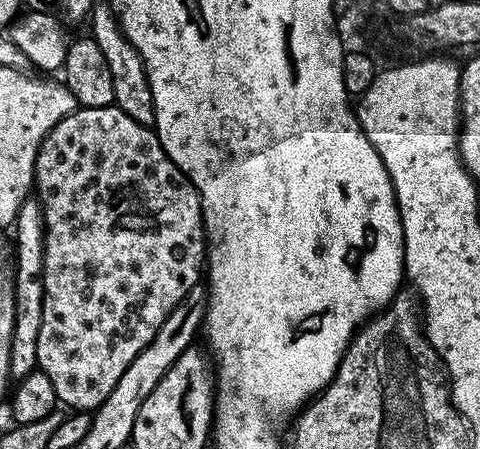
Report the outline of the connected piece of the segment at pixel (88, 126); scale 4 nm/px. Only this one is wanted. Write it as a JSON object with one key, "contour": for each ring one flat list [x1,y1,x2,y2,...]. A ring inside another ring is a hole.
{"contour":[[115,105,110,107,78,106,75,111,71,111,68,116,58,121,58,125,54,125,54,129,50,129,50,133,46,133,46,137,36,154,34,191,44,214,44,300,42,301,42,329,38,329,38,361,36,366,42,373,46,373,46,377,50,377,50,385,54,385,56,398,65,408,72,407,68,409,73,412,87,411,92,413,106,401,106,397,110,397,110,389,114,389,114,385,118,385,118,377,122,377,122,373,126,373,130,361,134,361,134,357,138,357,138,353,142,353,142,349,146,349,146,345,150,345,150,341,154,341,154,333,158,333,158,329,162,329,162,321,166,321,166,317,170,317,170,313,176,308,178,301,182,301,182,297,186,297,186,293,190,293,190,289,201,282,202,268,206,263,206,240,204,238,204,214,200,204,200,193,194,189,191,181,177,169,174,161,170,161,170,157,162,149,160,138,156,135,155,130,134,121,134,117,130,117,122,108]]}

